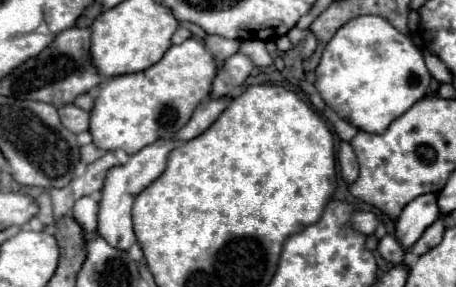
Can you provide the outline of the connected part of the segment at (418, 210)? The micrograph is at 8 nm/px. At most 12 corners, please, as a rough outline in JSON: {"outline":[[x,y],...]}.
{"outline":[[436,193],[416,197],[396,221],[404,249],[440,217]]}

